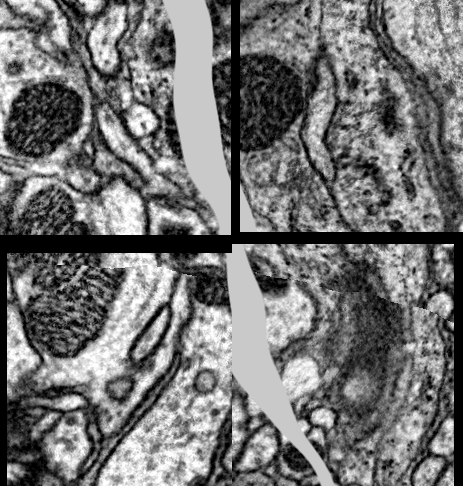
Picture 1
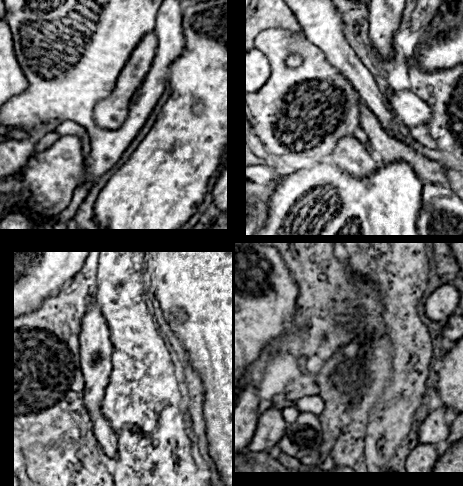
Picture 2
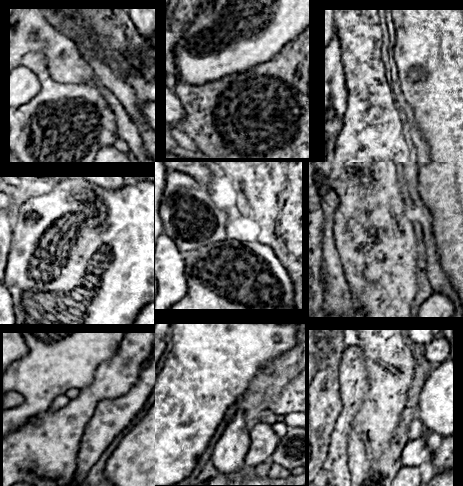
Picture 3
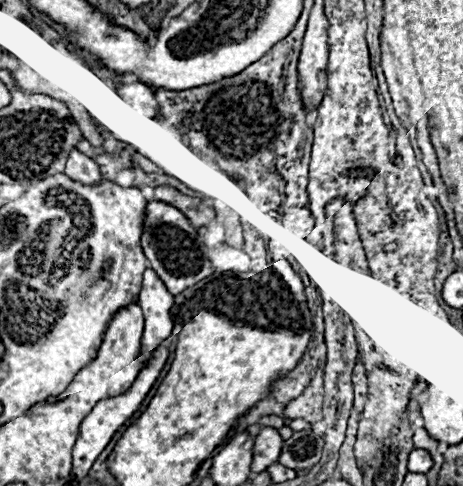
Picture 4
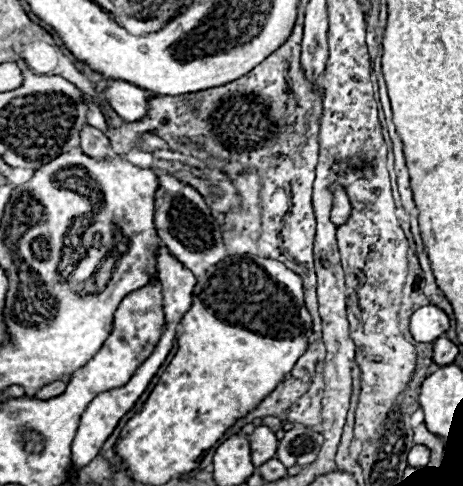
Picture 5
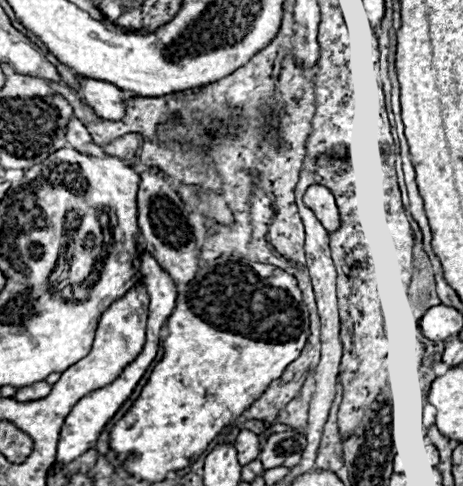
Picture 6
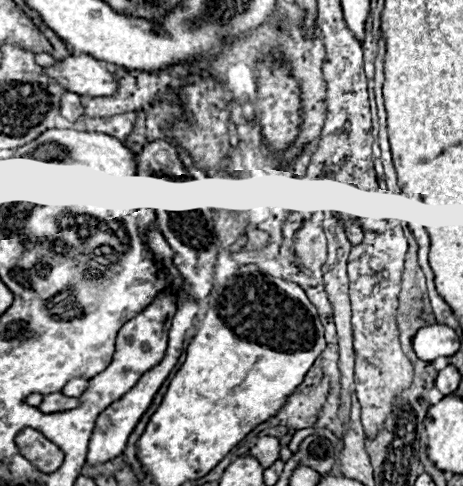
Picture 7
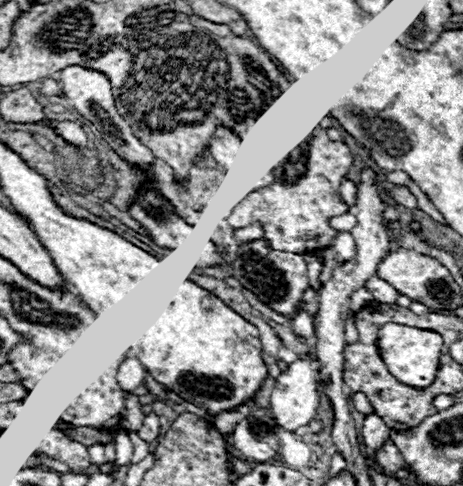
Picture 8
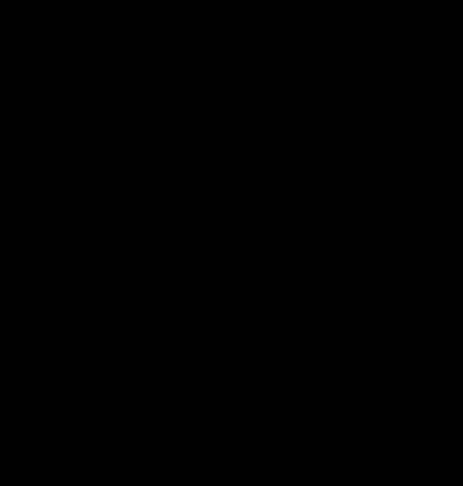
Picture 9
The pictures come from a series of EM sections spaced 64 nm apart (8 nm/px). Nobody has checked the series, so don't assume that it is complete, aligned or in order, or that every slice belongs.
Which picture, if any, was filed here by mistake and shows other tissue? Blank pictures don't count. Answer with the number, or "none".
8

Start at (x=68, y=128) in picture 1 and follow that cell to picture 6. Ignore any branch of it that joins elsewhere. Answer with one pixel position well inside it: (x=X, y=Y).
(x=22, y=125)

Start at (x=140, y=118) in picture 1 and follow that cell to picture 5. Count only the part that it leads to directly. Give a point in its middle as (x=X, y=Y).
(x=132, y=104)

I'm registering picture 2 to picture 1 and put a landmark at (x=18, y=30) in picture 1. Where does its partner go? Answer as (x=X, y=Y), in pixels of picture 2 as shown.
(x=292, y=25)

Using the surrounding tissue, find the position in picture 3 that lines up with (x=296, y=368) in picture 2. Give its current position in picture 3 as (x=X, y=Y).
(x=289, y=382)

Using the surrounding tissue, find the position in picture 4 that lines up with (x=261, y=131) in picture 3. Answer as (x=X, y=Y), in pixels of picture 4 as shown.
(x=246, y=135)

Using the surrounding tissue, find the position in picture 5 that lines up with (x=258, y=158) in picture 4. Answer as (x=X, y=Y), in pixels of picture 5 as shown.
(x=263, y=157)

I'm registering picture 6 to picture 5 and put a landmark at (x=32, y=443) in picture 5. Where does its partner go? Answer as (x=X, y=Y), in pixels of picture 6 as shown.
(x=13, y=446)

